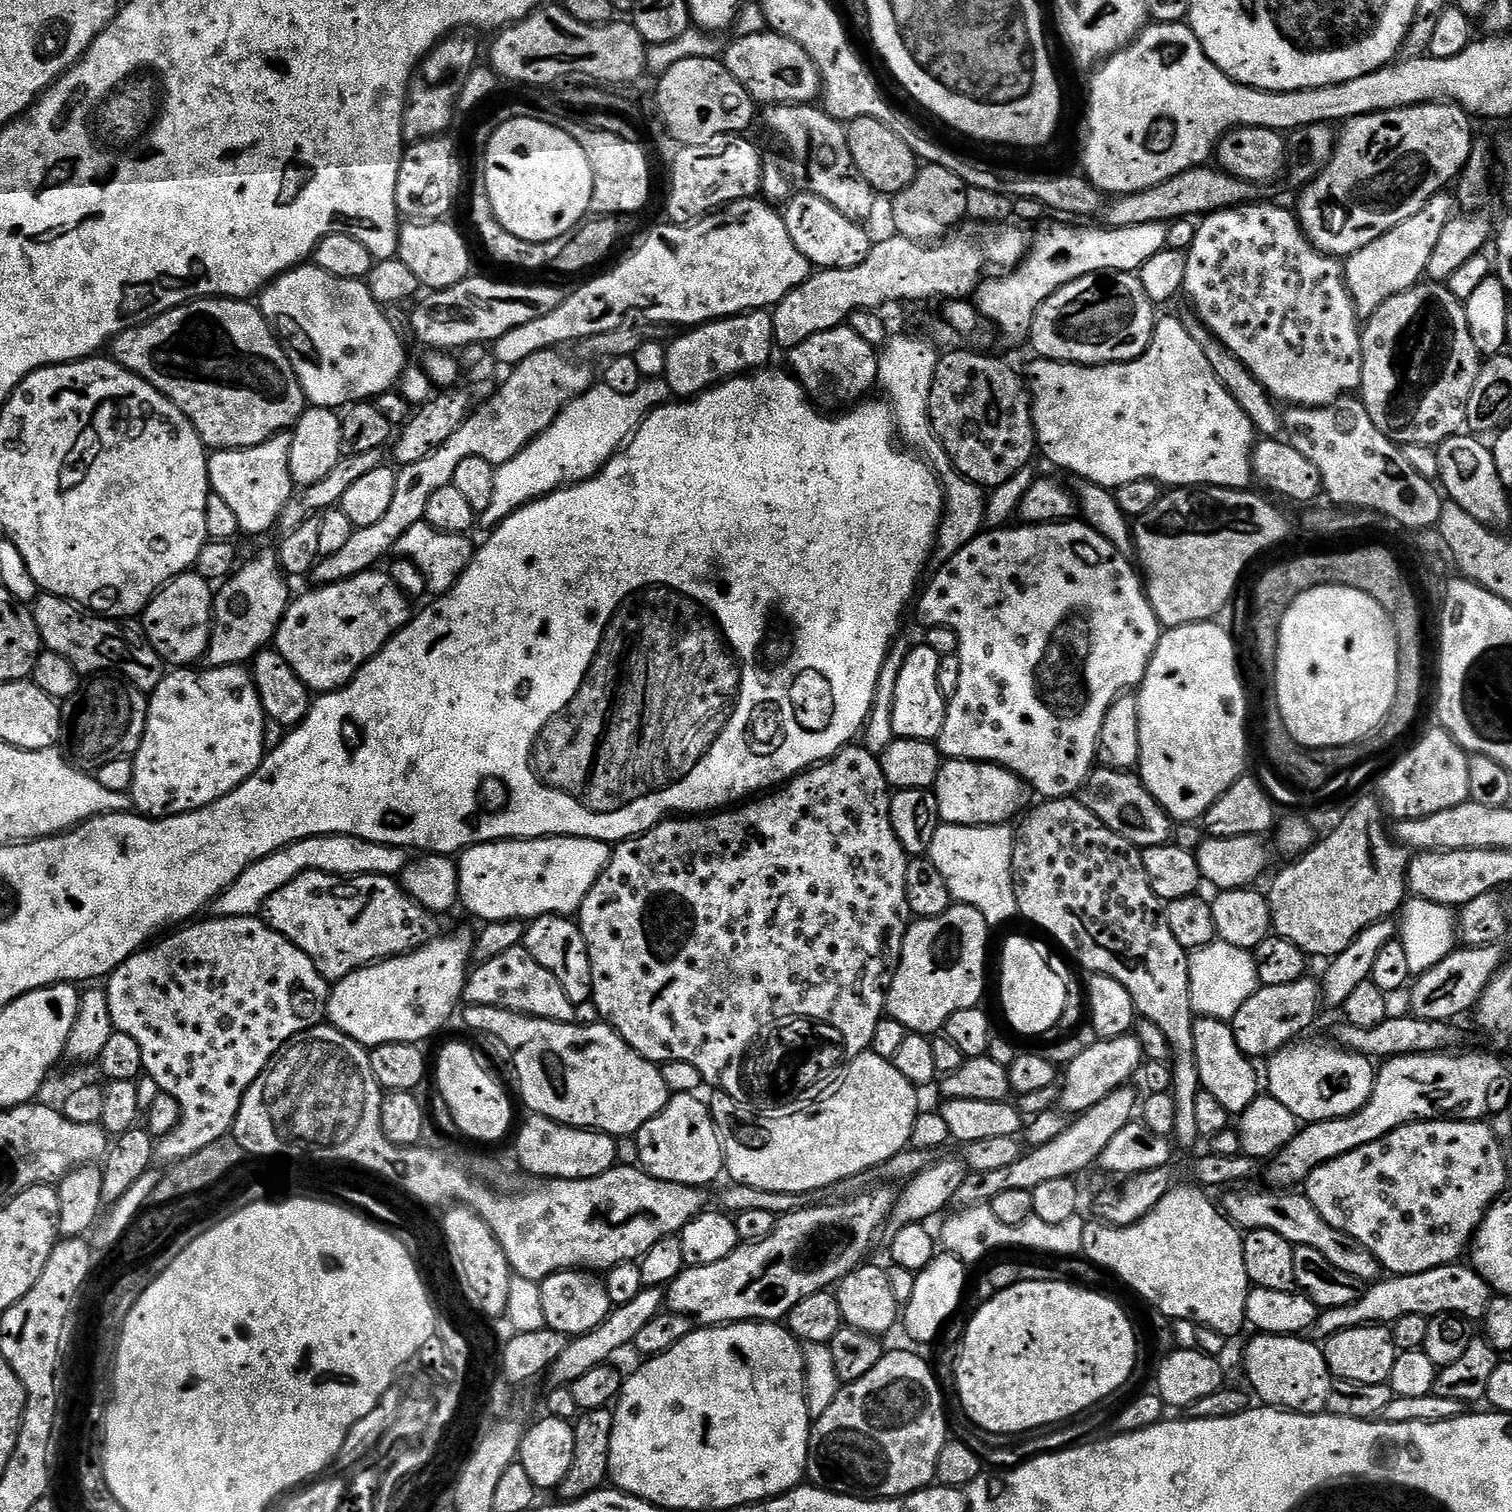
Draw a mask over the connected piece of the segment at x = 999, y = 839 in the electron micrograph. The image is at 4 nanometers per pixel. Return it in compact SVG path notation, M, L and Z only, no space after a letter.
M941 823L936 833L932 835L932 841L926 853L927 859L932 860L934 866L938 866L938 874L946 878L946 886L950 890L953 901L978 910L978 914L982 914L982 918L986 918L990 926L1004 924L1011 916L1017 915L1016 895L1012 885L1013 839L1014 832L1008 824L983 824L980 828L967 828L957 824Z

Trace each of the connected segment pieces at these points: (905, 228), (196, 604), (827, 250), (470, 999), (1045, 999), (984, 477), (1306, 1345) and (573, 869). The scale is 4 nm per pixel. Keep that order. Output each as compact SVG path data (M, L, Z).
M933 164L921 167L916 173L914 182L895 193L892 204L892 224L897 233L911 240L936 242L948 235L957 224L965 219L968 207L966 194L968 188L958 178L958 174L950 174L950 170L942 170L942 166Z
M189 570L182 576L169 580L151 600L148 601L142 613L144 637L158 650L164 661L172 666L192 666L196 659L203 657L208 650L208 640L212 636L212 613L214 611L214 588L207 580Z
M809 192L793 195L786 207L788 209L782 212L786 230L790 230L794 246L798 246L798 250L802 250L804 257L817 269L853 268L866 262L866 254L870 254L874 240L868 237L863 223L846 218L846 214L838 214L830 202Z
M523 946L508 949L484 963L477 963L469 971L462 1000L465 1005L494 1006L523 1016L553 1020L559 1024L573 1023L576 1009L570 998L566 998L558 978L554 978L546 966L538 966L538 962L534 962L534 958Z
M1024 936L1010 937L1000 952L1000 1004L1009 1026L1024 1036L1040 1036L1064 1016L1068 984Z
M944 352L941 355L938 366L934 370L934 386L930 386L930 426L936 435L936 441L946 450L950 462L956 467L956 473L974 482L978 487L985 490L993 490L1009 482L1013 476L1018 474L1023 467L1033 463L1032 455L1037 455L1038 445L1036 443L1036 431L1032 421L1032 397L1028 395L1026 380L1020 376L1004 360L995 360L992 356L983 356L980 352Z
M1267 1334L1253 1335L1253 1340L1244 1348L1244 1372L1248 1375L1247 1387L1254 1393L1256 1391L1257 1401L1265 1405L1300 1412L1304 1416L1318 1416L1326 1409L1326 1397L1330 1395L1330 1386L1334 1379L1332 1371L1328 1369L1328 1363L1324 1357L1324 1349L1319 1343L1311 1344L1299 1336L1270 1336Z
M541 836L538 840L494 840L490 844L475 844L458 856L458 900L480 922L531 922L540 916L571 917L579 913L586 894L590 894L594 882L604 873L611 856L612 848L604 841L585 836Z

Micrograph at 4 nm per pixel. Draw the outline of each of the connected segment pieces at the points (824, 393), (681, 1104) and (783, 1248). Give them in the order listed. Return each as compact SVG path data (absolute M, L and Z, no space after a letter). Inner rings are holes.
M847 326L831 328L822 334L814 334L814 338L806 338L806 342L791 349L787 356L789 364L787 367L791 375L795 376L809 397L825 409L836 407L839 409L841 406L851 405L867 397L871 393L868 391L876 384L877 349L862 342L862 338L858 338L858 334L854 334L854 330Z
M687 1092L681 1096L673 1095L662 1111L650 1122L646 1122L636 1131L635 1138L638 1142L640 1155L639 1167L643 1168L655 1180L665 1180L675 1184L688 1184L692 1188L709 1186L715 1182L725 1171L724 1151L718 1138L718 1130L712 1121L712 1109L707 1103L700 1101L699 1095Z
M873 1186L857 1196L837 1199L835 1202L816 1204L797 1212L785 1212L776 1222L770 1238L762 1238L753 1244L741 1243L722 1262L710 1262L710 1266L685 1267L666 1288L666 1308L689 1316L700 1326L719 1326L741 1322L780 1322L802 1298L809 1294L831 1289L840 1283L849 1272L865 1263L868 1251L880 1232L880 1227L889 1223L896 1206L897 1193L888 1186Z

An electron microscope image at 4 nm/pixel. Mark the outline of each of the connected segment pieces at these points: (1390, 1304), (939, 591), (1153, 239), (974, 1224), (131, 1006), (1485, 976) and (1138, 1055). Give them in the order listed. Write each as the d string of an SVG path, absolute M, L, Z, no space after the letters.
M1464 1262L1443 1264L1434 1270L1422 1270L1422 1274L1389 1275L1369 1283L1358 1302L1350 1306L1323 1309L1316 1317L1314 1332L1320 1335L1321 1341L1326 1341L1342 1330L1365 1328L1368 1324L1391 1326L1395 1320L1406 1314L1422 1314L1429 1318L1438 1314L1450 1314L1463 1316L1469 1322L1480 1322L1484 1319L1484 1311L1493 1295L1492 1289L1476 1273L1475 1268Z
M1065 522L1063 524L1026 524L1023 526L1015 526L1016 528L1012 527L1013 526L1005 526L981 531L980 535L975 536L970 543L959 548L953 556L947 557L947 559L943 561L944 565L933 574L932 581L930 581L928 585L926 585L927 583L923 585L922 591L915 601L914 609L916 608L916 616L924 623L924 626L952 628L956 631L956 637L958 638L960 673L956 676L956 689L950 692L950 699L947 701L944 709L944 725L938 737L938 747L941 757L949 760L978 760L981 764L997 764L1006 770L1010 770L1016 776L1021 776L1029 789L1031 789L1035 795L1037 792L1040 798L1063 800L1071 797L1073 794L1079 793L1080 789L1084 787L1084 781L1088 779L1088 775L1094 771L1094 765L1097 763L1096 747L1098 746L1098 738L1100 737L1100 730L1102 728L1102 718L1106 716L1106 710L1110 710L1110 706L1113 702L1121 699L1122 694L1127 693L1124 692L1127 688L1135 689L1142 682L1142 678L1148 669L1150 658L1154 654L1154 650L1160 641L1162 625L1158 622L1158 618L1150 606L1148 593L1142 583L1141 577L1138 575L1137 569L1133 567L1133 565L1133 569L1128 565L1129 557L1123 552L1116 551L1115 546L1106 538L1102 538L1102 534L1095 532L1089 524L1083 522Z
M1071 223L1052 224L1030 240L1030 251L1015 268L1007 274L996 274L993 280L985 279L974 293L976 311L989 325L997 324L1008 340L1020 340L1032 331L1034 314L1040 303L1071 280L1077 280L1099 272L1139 273L1140 268L1154 254L1168 247L1169 225L1143 224L1125 228L1071 228Z
M978 1204L956 1210L953 1216L943 1217L944 1225L938 1228L938 1244L947 1255L956 1256L966 1266L972 1266L995 1248L1029 1248L1032 1252L1049 1252L1052 1256L1077 1256L1082 1253L1082 1230L1085 1217L1078 1214L1066 1222L1042 1222L1042 1218L1032 1216L1018 1226L1006 1226L994 1218L991 1204Z
M216 916L211 919L201 919L199 922L189 923L168 934L173 934L173 936L165 935L163 939L156 942L161 942L161 944L153 943L151 946L141 948L133 956L126 958L126 962L119 964L106 980L108 1013L112 1019L113 1029L122 1034L130 1034L130 1038L134 1038L134 1042L138 1042L138 1047L142 1050L144 1072L150 1078L154 1078L154 1082L158 1082L161 1092L170 1094L170 1098L174 1098L180 1103L178 1126L174 1126L174 1130L170 1130L170 1134L161 1136L155 1141L155 1163L157 1165L171 1166L182 1162L186 1158L190 1158L190 1154L198 1154L198 1150L210 1146L210 1142L218 1142L218 1138L229 1135L236 1127L236 1115L240 1109L242 1098L246 1094L246 1090L250 1090L250 1086L258 1078L258 1074L262 1074L262 1070L266 1070L268 1063L279 1054L281 1048L290 1043L299 1032L321 1027L325 1023L328 1011L329 981L324 980L322 974L318 974L314 961L305 952L298 950L298 946L291 944L285 936L275 932L270 925L264 923L263 919L256 916L243 916L242 918Z
M1499 944L1482 946L1481 948L1457 947L1438 966L1419 973L1411 985L1412 997L1408 1004L1411 1015L1427 1020L1455 1021L1455 1016L1463 1012L1471 1013L1480 1002L1480 995L1486 990L1486 986L1494 978L1494 974L1500 969L1500 965L1506 959L1505 949Z
M1135 1035L1119 1036L1113 1040L1097 1039L1096 1044L1090 1046L1090 1050L1078 1054L1078 1058L1074 1058L1074 1062L1070 1062L1063 1069L1062 1083L1058 1088L1059 1107L1065 1113L1079 1114L1090 1110L1090 1106L1098 1106L1102 1098L1125 1087L1131 1081L1128 1079L1135 1072L1137 1075L1141 1071L1144 1059L1144 1051L1136 1041Z

